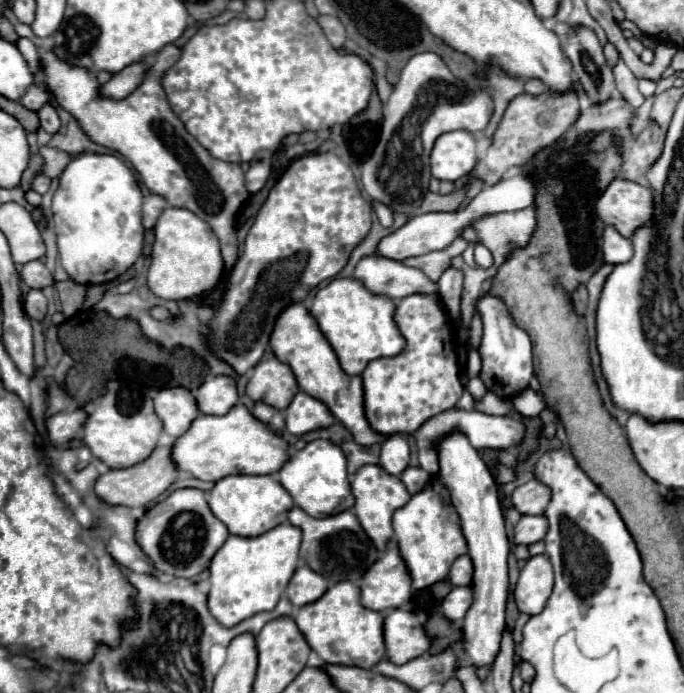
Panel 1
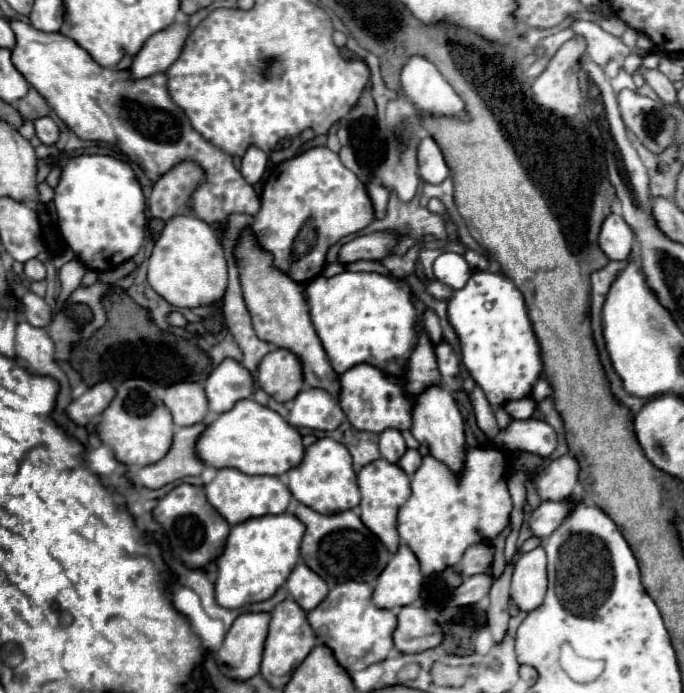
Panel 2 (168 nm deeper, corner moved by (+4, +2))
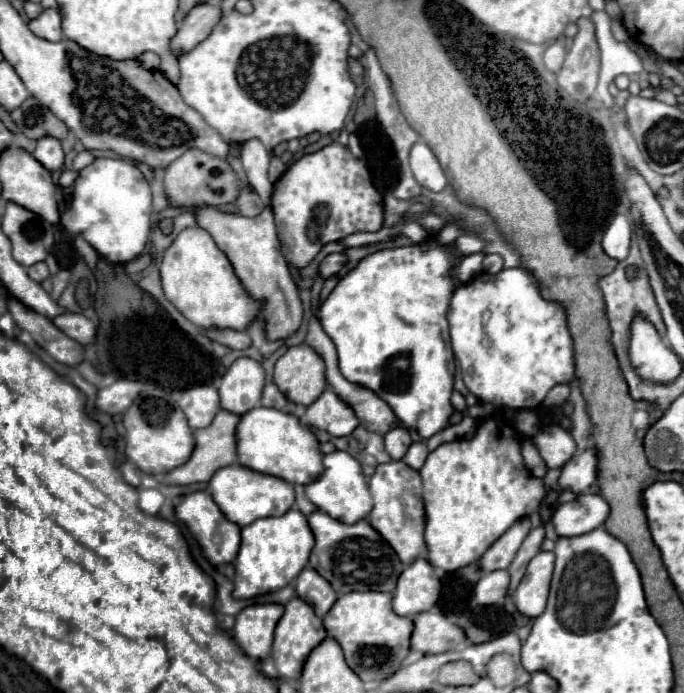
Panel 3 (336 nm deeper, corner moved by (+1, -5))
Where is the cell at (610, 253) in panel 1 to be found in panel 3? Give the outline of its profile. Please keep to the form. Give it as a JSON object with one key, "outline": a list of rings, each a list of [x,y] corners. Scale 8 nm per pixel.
{"outline":[[[616,215],[614,221],[610,223],[610,227],[604,233],[602,247],[612,259],[622,261],[622,259],[628,257],[630,237],[632,237],[632,223],[630,223],[630,219],[626,215]]]}

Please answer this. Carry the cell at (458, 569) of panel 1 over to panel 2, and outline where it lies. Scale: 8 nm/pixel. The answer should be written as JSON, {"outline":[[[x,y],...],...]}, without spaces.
{"outline":[[[481,542],[465,550],[461,562],[455,566],[455,570],[463,576],[473,576],[485,572],[485,568],[491,564],[495,554],[495,546],[491,542]]]}

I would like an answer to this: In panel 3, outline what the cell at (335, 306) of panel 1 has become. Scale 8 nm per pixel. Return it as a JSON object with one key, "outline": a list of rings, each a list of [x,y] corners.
{"outline":[[[428,239],[426,249],[420,245],[408,245],[370,253],[338,281],[330,297],[320,307],[320,323],[338,349],[342,375],[350,383],[376,393],[388,403],[406,429],[418,431],[424,439],[430,439],[434,433],[448,427],[448,419],[454,413],[450,405],[454,385],[454,353],[446,321],[446,305],[458,287],[454,269],[460,265],[460,259],[452,253],[454,247],[454,243],[444,245],[436,239]]]}

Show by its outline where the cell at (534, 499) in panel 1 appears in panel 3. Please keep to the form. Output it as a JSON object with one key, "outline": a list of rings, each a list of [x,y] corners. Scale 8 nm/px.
{"outline":[[[588,447],[584,453],[574,455],[562,467],[562,477],[560,477],[562,489],[584,493],[596,481],[598,481],[598,451],[594,447]]]}

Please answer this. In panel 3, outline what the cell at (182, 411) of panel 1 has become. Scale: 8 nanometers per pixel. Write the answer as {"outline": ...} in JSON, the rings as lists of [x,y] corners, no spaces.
{"outline":[[[200,385],[182,393],[180,407],[188,417],[188,425],[192,429],[202,429],[208,427],[220,411],[220,397],[212,385]]]}

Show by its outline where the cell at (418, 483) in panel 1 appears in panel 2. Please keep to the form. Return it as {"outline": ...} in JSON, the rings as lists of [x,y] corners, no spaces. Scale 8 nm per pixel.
{"outline":[[[407,450],[403,454],[403,458],[399,460],[399,468],[407,474],[413,476],[413,472],[417,472],[417,468],[421,466],[421,454],[417,450]]]}

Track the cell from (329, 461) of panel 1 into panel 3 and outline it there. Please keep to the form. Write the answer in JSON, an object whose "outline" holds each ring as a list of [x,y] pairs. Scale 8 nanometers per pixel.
{"outline":[[[334,451],[330,455],[324,455],[324,473],[318,481],[306,485],[306,495],[320,511],[348,525],[364,519],[374,507],[374,499],[362,473],[362,465],[346,451]]]}

